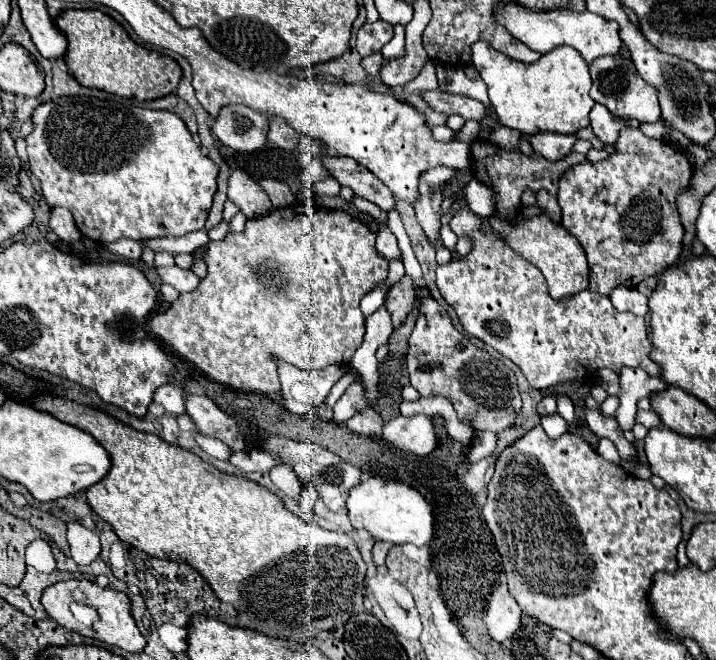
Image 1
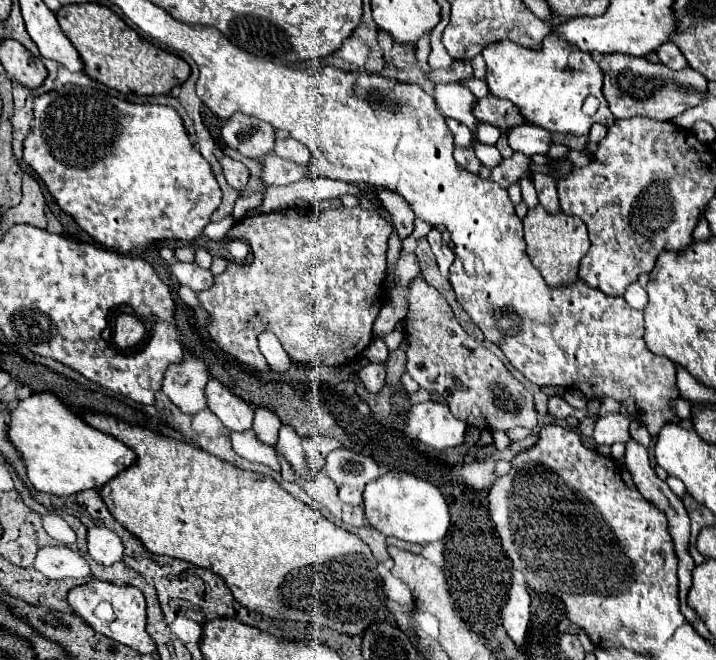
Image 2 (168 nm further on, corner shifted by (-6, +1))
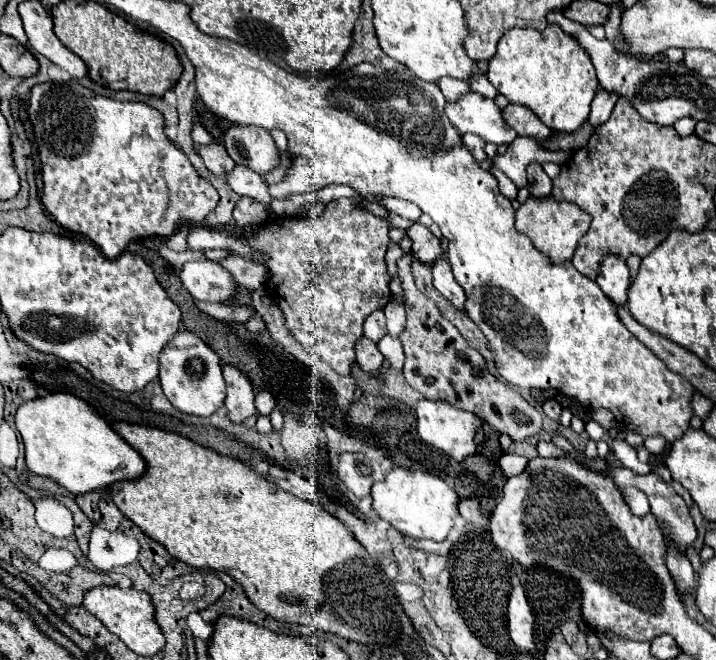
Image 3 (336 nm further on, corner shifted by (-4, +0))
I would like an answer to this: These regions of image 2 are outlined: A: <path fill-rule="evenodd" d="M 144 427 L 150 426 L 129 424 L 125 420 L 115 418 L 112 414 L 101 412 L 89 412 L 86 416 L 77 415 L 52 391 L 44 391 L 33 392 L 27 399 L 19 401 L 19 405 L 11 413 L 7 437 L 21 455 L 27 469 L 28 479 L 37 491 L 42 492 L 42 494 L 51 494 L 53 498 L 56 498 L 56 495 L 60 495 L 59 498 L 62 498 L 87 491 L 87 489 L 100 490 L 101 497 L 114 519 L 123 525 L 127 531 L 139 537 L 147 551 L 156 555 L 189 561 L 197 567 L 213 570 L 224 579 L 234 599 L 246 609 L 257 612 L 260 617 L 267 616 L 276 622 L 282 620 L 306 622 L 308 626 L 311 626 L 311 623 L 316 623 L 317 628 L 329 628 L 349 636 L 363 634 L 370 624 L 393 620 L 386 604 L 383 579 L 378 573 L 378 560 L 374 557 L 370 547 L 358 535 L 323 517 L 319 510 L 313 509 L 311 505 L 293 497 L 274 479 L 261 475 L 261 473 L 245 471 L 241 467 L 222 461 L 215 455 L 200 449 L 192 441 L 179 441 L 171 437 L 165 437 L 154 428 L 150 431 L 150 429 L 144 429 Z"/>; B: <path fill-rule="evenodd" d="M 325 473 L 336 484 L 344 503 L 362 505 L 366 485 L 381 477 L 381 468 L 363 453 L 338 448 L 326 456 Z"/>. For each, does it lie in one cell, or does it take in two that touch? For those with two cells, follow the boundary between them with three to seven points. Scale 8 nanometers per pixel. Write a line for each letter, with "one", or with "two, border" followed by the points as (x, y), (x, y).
A: two, border (83, 416), (85, 422), (111, 434), (136, 455), (134, 462), (108, 480), (101, 490)
B: one

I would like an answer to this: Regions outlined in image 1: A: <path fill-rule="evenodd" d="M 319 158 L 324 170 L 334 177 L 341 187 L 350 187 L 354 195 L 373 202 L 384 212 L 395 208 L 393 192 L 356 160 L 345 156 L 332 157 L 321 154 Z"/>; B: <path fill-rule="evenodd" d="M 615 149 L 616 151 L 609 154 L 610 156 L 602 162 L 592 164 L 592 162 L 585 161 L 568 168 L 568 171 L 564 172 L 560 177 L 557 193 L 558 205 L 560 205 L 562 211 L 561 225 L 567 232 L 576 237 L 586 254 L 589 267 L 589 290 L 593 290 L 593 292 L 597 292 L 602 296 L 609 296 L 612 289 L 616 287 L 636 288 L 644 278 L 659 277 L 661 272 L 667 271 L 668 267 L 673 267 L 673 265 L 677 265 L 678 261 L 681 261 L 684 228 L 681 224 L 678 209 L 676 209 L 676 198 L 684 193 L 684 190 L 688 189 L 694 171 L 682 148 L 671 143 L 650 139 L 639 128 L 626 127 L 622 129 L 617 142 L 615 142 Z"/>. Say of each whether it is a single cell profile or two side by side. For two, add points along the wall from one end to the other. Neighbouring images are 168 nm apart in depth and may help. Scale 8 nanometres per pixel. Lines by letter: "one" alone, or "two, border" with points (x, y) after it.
A: one
B: one

